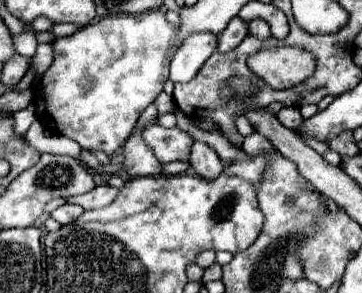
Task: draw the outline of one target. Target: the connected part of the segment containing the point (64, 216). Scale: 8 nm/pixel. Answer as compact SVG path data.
M65 204L65 206L59 206L57 210L53 210L51 218L55 218L59 224L71 224L79 214L83 214L83 208L75 206L75 204Z

